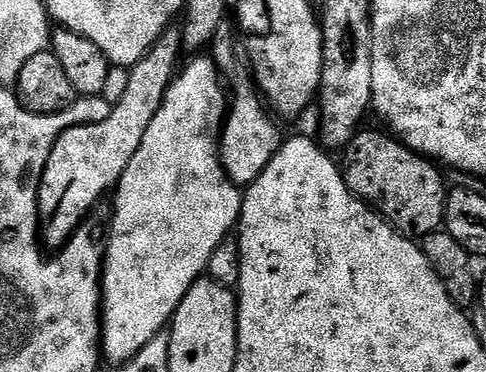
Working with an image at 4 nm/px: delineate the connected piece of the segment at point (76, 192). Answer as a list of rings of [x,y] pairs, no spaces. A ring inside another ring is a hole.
[[[172,25],[157,37],[145,57],[130,68],[125,97],[112,106],[105,121],[77,125],[57,137],[39,186],[39,234],[48,248],[58,249],[67,244],[71,234],[94,212],[91,210],[95,203],[118,188],[125,169],[129,169],[129,161],[133,161],[141,146],[145,129],[149,129],[149,121],[153,121],[157,109],[161,109],[161,101],[165,101],[165,93],[181,67],[179,55],[183,54],[182,30]]]

